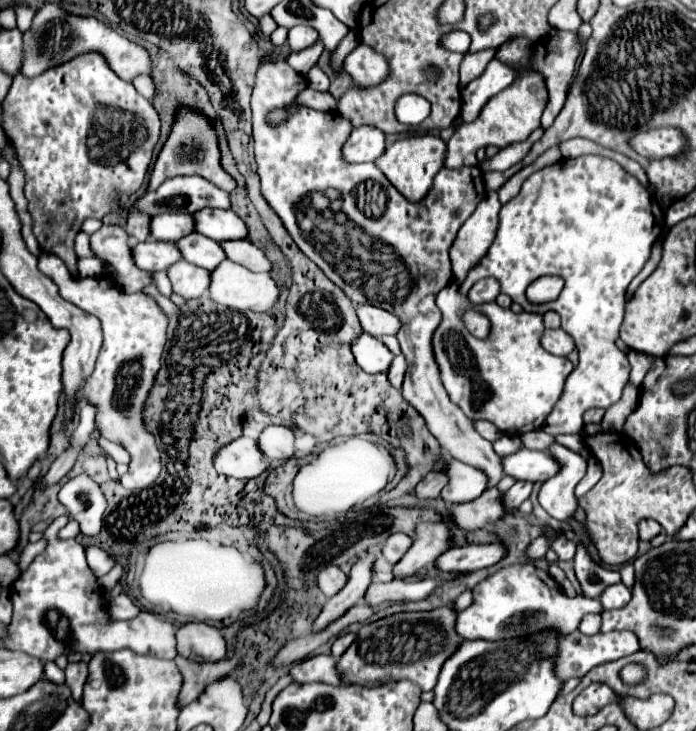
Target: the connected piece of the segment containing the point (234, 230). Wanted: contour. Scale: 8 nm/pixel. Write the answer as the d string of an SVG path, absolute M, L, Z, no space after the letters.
M230 209L196 211L192 219L194 219L194 231L214 241L244 239L248 235L248 227L244 225L244 221Z

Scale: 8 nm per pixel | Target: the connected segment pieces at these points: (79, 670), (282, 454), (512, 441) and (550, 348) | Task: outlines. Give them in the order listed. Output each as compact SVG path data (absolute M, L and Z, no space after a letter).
M78 661L78 663L68 663L66 669L66 683L68 687L72 689L72 697L76 701L82 699L82 687L86 683L86 675L88 675L88 665L84 661Z
M270 425L258 437L258 447L268 461L290 459L294 455L294 433L288 425Z
M502 435L498 441L494 441L494 451L496 451L498 455L510 455L510 453L516 453L518 449L522 449L520 437Z
M544 329L544 335L540 337L542 347L552 355L566 357L574 349L574 341L568 339L568 335L560 329Z

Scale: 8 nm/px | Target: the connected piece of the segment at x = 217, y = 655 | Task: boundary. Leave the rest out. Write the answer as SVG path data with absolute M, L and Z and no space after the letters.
M186 623L176 631L178 655L198 663L220 661L226 657L226 641L216 627L206 623Z

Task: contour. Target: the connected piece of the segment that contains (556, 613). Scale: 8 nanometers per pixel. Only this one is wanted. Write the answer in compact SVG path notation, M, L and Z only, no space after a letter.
M530 563L498 569L472 589L472 597L472 605L458 613L456 631L462 639L502 641L532 635L542 629L556 631L564 637L578 629L578 623L586 613L602 613L598 599L588 599L584 595L564 595L548 571L536 569Z

